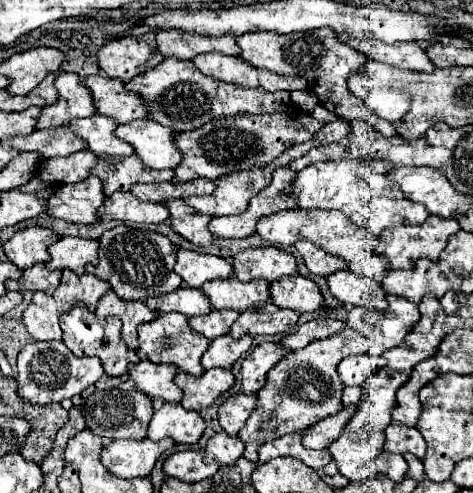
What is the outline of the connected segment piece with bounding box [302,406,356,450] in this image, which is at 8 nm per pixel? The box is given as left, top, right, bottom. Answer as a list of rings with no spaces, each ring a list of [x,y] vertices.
[[[354,406],[350,408],[342,408],[338,414],[334,414],[332,418],[324,418],[320,420],[316,426],[310,426],[304,434],[304,446],[320,450],[320,448],[328,448],[342,432],[342,428],[346,426],[346,422],[350,420],[350,416],[356,412]]]

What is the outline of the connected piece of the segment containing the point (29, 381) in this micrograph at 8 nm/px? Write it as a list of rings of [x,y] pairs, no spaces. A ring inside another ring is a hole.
[[[32,342],[30,346],[24,346],[18,354],[16,370],[18,396],[32,404],[62,402],[64,398],[80,394],[84,388],[88,388],[104,376],[102,362],[98,362],[98,358],[78,358],[62,342]]]

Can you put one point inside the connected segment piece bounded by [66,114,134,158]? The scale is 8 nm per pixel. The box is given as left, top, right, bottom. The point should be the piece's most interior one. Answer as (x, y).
(97, 131)

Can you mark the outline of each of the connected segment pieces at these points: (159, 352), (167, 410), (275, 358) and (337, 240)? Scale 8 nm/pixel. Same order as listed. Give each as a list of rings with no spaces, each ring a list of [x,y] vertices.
[[[178,312],[160,314],[156,320],[138,326],[138,342],[140,342],[138,350],[144,354],[146,360],[150,360],[154,364],[174,364],[182,372],[188,372],[192,376],[204,374],[200,358],[208,350],[210,340],[206,340],[202,334],[190,330],[188,318],[184,314],[178,314]]]
[[[164,404],[154,412],[148,438],[172,438],[178,444],[196,444],[204,432],[204,420],[194,410],[184,410],[180,404]]]
[[[274,342],[258,344],[244,360],[242,360],[242,392],[256,394],[266,384],[266,374],[272,366],[276,366],[284,356],[286,348]]]
[[[286,210],[286,212],[276,212],[270,216],[264,216],[258,220],[258,236],[266,240],[272,246],[286,248],[292,246],[296,240],[306,238],[312,240],[316,246],[326,250],[328,254],[334,254],[338,258],[344,258],[350,262],[350,270],[362,276],[370,276],[378,280],[389,268],[388,261],[384,258],[375,258],[375,268],[370,262],[370,258],[376,254],[376,244],[378,238],[374,238],[370,232],[360,230],[356,224],[352,224],[342,212],[336,210]]]

